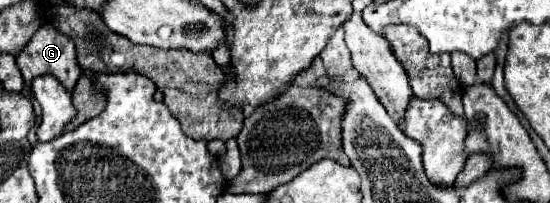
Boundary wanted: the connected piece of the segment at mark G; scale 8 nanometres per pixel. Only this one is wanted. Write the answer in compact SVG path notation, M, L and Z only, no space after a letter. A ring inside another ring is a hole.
M45 24L41 26L33 36L31 42L27 42L27 46L17 54L17 66L23 74L25 84L31 84L33 78L43 76L43 74L51 74L55 76L69 92L75 88L79 76L81 76L81 66L77 62L77 54L75 54L75 44L71 42L71 38L67 38L67 34L55 30L53 26Z

